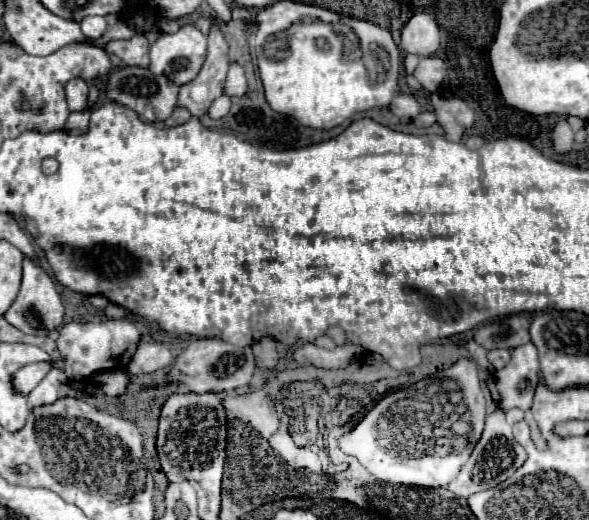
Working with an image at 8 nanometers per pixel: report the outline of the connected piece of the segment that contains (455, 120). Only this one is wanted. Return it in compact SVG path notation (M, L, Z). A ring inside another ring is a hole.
M434 95L432 105L448 141L460 141L464 131L474 125L474 111L462 99L442 99Z

